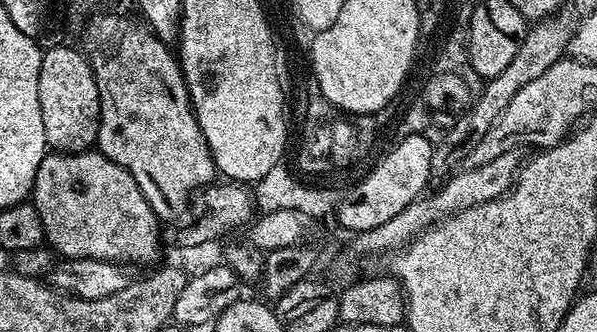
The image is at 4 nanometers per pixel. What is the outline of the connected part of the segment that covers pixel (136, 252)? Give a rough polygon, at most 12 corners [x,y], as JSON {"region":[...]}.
{"region":[[96,149],[46,153],[31,201],[62,259],[161,250],[131,172]]}

